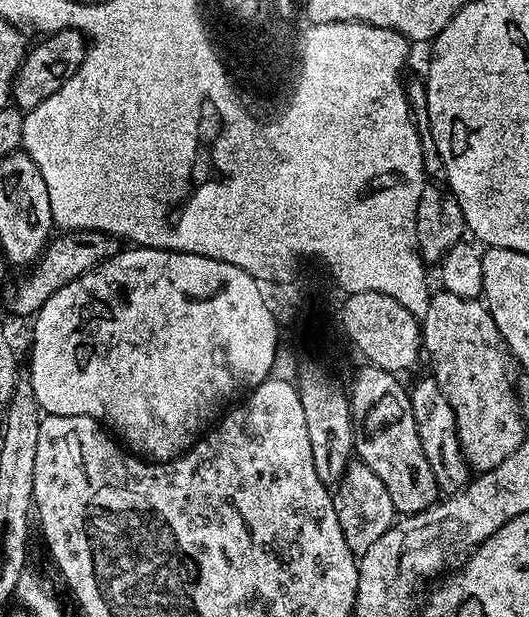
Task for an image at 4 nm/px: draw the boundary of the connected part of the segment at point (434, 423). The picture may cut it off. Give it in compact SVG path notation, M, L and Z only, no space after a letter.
M425 377L409 387L409 400L415 413L415 429L419 429L419 441L423 441L423 453L427 453L427 461L431 465L431 473L435 473L438 488L446 496L456 495L470 482L471 468L461 451L461 442L457 440L455 413L443 394L443 389L439 389L431 377Z

